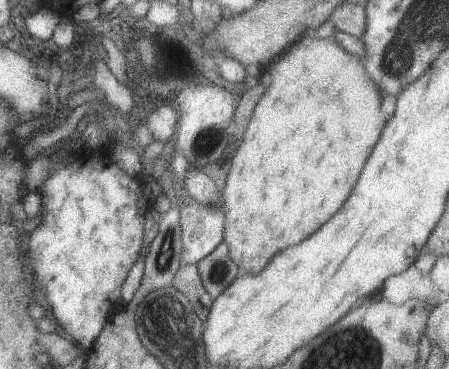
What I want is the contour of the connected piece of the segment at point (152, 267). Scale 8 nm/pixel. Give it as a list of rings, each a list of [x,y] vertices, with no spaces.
[[[180,207],[170,208],[162,215],[159,232],[152,240],[145,259],[144,275],[137,288],[133,302],[140,300],[154,289],[172,284],[179,270],[183,252]]]

